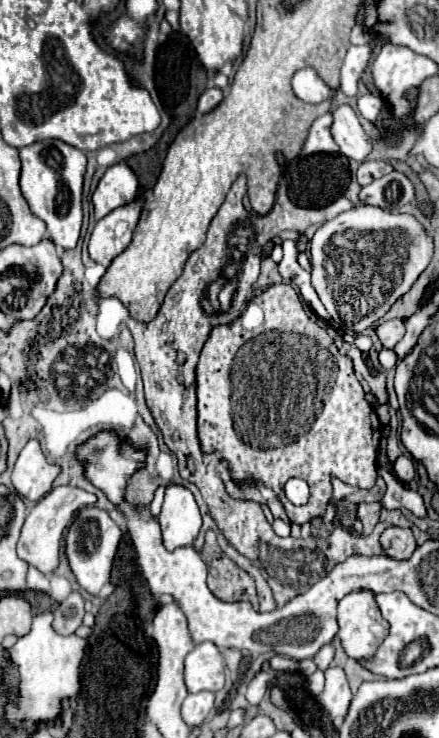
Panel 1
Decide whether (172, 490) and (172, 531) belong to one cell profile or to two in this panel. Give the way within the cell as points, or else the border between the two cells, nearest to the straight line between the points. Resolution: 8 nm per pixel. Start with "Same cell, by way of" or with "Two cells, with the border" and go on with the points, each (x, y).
Same cell, by way of (176, 511)

